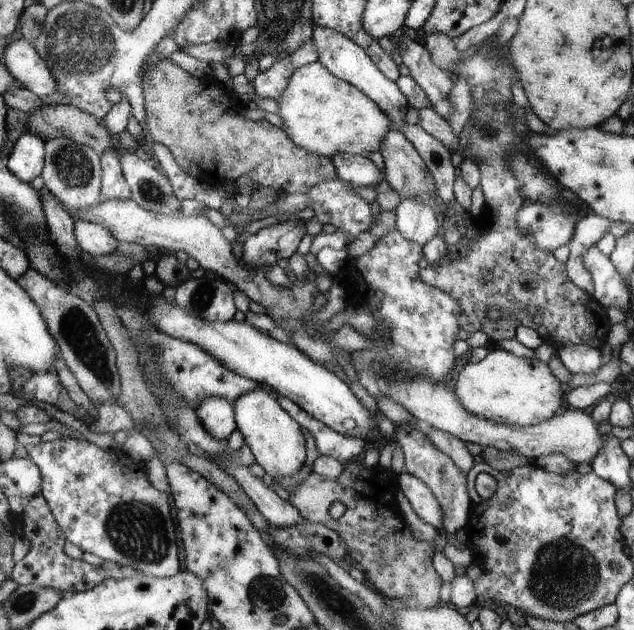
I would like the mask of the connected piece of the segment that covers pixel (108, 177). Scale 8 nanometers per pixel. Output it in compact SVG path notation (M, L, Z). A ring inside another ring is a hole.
M106 150L101 159L101 194L106 200L127 200L131 198L131 188L120 167L120 151Z

